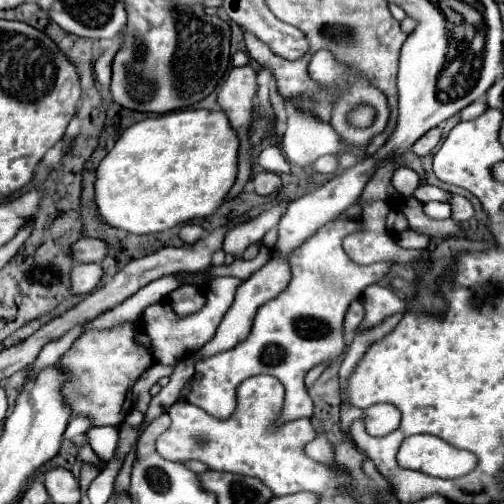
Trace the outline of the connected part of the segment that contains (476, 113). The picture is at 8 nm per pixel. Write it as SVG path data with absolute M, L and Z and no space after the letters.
M478 99L478 101L474 101L472 105L468 105L466 109L462 109L462 111L460 111L460 117L462 117L462 121L476 119L476 117L480 117L486 109L488 109L488 105L484 103L484 99Z

